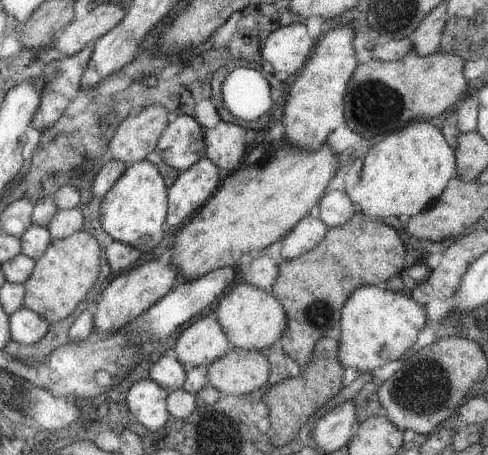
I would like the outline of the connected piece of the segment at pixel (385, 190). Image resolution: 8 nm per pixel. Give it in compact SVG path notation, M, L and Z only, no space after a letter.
M427 120L408 122L384 135L383 140L366 150L362 159L359 180L351 187L345 186L343 191L355 211L374 220L415 216L434 204L455 175L454 151L445 142L439 127L429 124Z

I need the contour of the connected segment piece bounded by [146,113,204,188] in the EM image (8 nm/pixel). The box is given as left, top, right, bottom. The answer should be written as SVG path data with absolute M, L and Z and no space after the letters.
M175 113L169 124L163 128L163 132L157 139L155 150L146 159L157 168L157 172L160 172L166 188L173 184L173 181L181 171L189 168L194 162L204 156L202 131L203 129L195 122L192 116L179 113Z

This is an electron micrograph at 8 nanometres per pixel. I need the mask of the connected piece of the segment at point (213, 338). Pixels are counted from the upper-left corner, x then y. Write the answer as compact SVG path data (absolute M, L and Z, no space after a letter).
M212 314L201 315L197 320L193 320L191 324L187 323L187 326L183 326L172 349L173 357L186 370L182 389L189 394L195 394L200 388L203 388L206 385L206 366L209 366L217 358L221 358L230 348L225 333Z

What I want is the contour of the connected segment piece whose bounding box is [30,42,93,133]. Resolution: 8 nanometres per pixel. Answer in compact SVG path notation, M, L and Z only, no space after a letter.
M93 42L85 44L75 54L69 55L63 59L53 59L47 62L42 68L43 84L41 85L41 100L39 101L37 110L30 120L30 125L38 132L42 133L49 130L57 122L57 119L64 114L65 108L79 94L79 82L86 64L88 63L90 54L93 50Z

